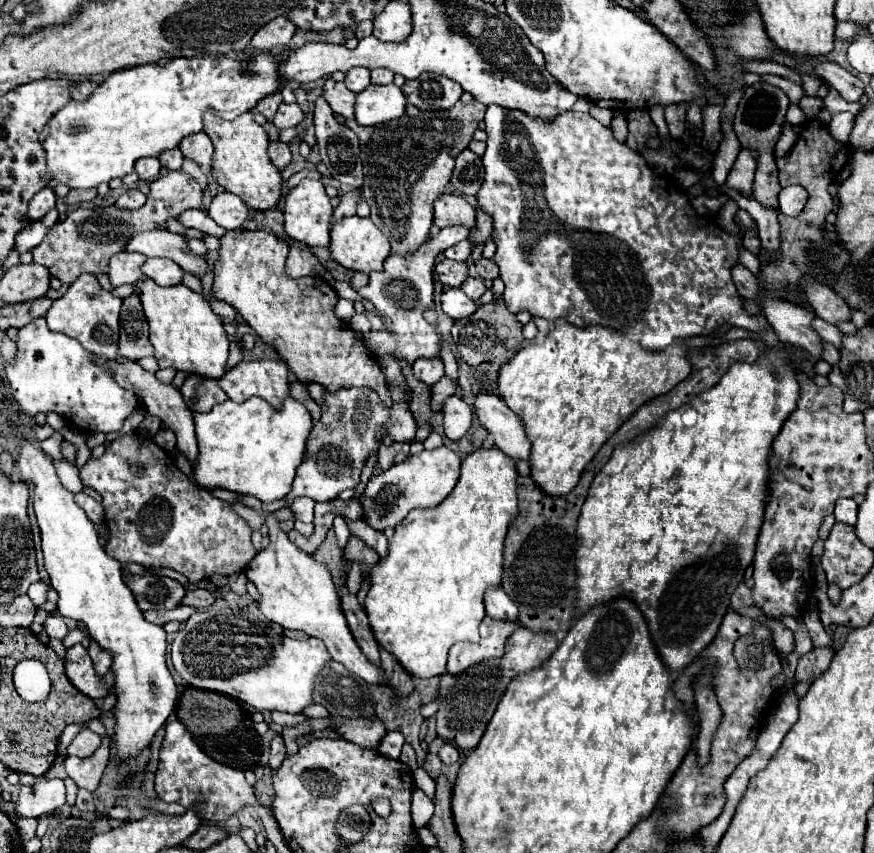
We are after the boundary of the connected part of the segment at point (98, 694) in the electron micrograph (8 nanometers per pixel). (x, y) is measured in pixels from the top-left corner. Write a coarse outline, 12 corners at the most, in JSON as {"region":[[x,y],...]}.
{"region":[[82,644],[66,650],[64,670],[88,698],[108,694]]}

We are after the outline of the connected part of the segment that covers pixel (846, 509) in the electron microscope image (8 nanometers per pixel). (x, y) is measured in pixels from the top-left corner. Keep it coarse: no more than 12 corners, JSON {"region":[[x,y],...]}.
{"region":[[840,498],[834,508],[836,522],[854,526],[858,504]]}

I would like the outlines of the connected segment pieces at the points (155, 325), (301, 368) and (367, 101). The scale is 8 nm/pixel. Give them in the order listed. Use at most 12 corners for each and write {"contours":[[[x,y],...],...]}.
{"contours":[[[136,282],[160,368],[222,378],[228,336],[184,284]],[[228,232],[214,296],[304,386],[386,376],[322,278],[292,280],[288,244]],[[370,84],[356,96],[356,122],[374,126],[404,114],[396,84]]]}

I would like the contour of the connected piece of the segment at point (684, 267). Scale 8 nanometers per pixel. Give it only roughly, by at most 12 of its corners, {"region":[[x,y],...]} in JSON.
{"region":[[488,106],[504,302],[632,340],[728,324],[742,236],[590,114]]}

